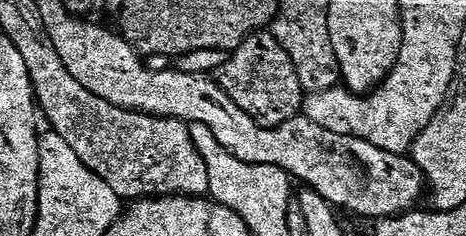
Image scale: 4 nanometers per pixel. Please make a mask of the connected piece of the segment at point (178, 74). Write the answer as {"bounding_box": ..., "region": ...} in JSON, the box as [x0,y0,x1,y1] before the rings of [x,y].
{"bounding_box":[46,16,426,220],"region":[[[64,16],[60,26],[47,27],[46,39],[58,52],[66,72],[82,84],[94,96],[106,100],[120,108],[137,110],[140,114],[153,114],[155,118],[176,118],[180,122],[206,124],[210,132],[238,160],[246,164],[270,164],[274,168],[282,168],[289,178],[305,187],[321,194],[337,211],[349,210],[360,218],[381,220],[415,211],[420,202],[420,193],[425,193],[426,179],[424,170],[411,157],[386,152],[374,144],[349,134],[330,132],[330,128],[322,128],[322,124],[314,124],[308,118],[297,116],[281,126],[260,126],[222,89],[215,77],[207,78],[204,74],[187,74],[184,70],[151,70],[145,59],[119,33],[107,30],[104,26],[95,26],[86,22],[83,17]]]}

